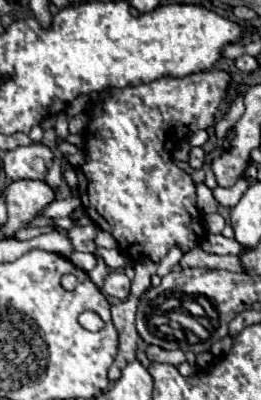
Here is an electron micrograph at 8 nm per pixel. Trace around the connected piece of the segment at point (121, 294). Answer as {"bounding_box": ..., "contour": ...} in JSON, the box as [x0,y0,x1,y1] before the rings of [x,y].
{"bounding_box":[101,270,131,298],"contour":[[[109,270],[109,274],[103,280],[101,292],[109,298],[127,298],[127,290],[131,288],[131,280],[125,276],[125,272],[117,272],[117,270]]]}

